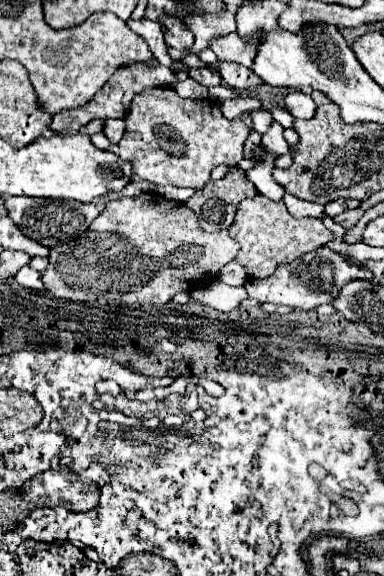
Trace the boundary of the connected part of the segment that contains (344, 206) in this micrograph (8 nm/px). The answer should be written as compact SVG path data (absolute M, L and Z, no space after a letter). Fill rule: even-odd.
M334 200L332 204L326 204L326 206L324 206L324 214L330 216L330 218L334 218L334 216L338 216L340 212L350 210L350 208L358 208L358 206L360 206L358 200Z

